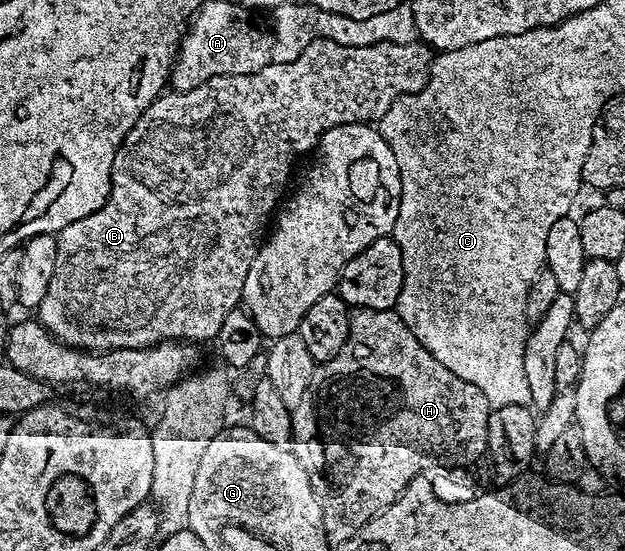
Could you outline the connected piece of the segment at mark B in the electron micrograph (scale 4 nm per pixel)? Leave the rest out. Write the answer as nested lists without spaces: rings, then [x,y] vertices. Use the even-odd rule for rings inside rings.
[[[322,38],[311,42],[309,47],[305,47],[304,53],[292,62],[269,64],[245,75],[221,75],[189,91],[164,92],[138,117],[137,123],[129,126],[127,134],[119,143],[117,155],[111,158],[111,190],[107,202],[98,206],[91,215],[85,215],[85,219],[69,223],[69,227],[65,227],[55,237],[57,263],[53,267],[53,279],[49,279],[49,291],[45,291],[45,299],[41,299],[37,310],[39,324],[45,326],[62,345],[86,349],[89,353],[108,353],[110,349],[147,349],[150,345],[162,345],[165,341],[214,342],[217,331],[221,331],[225,315],[236,309],[243,298],[245,275],[284,196],[283,188],[291,177],[295,156],[298,153],[310,154],[318,146],[319,138],[333,127],[378,122],[385,111],[393,107],[397,98],[404,93],[416,93],[425,87],[427,76],[431,74],[432,60],[431,46],[422,43],[402,45],[383,41],[371,46],[351,47]]]

